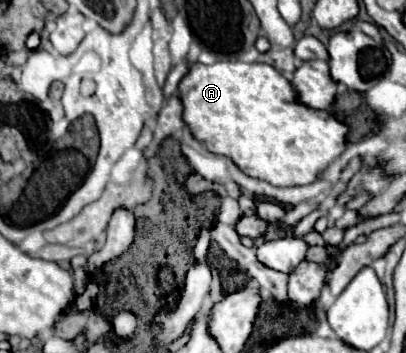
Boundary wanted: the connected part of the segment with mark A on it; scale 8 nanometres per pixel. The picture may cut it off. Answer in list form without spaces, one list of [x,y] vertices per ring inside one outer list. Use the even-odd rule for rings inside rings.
[[[221,60],[215,64],[193,64],[179,84],[183,120],[193,136],[213,154],[229,156],[247,176],[265,180],[273,186],[303,186],[325,174],[329,164],[347,150],[347,124],[339,122],[329,110],[313,110],[297,100],[291,82],[269,64],[247,64],[241,60]]]

